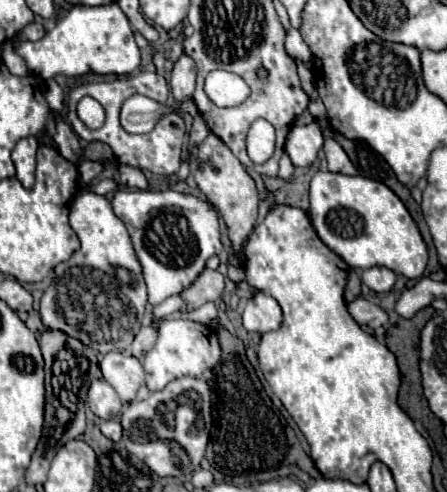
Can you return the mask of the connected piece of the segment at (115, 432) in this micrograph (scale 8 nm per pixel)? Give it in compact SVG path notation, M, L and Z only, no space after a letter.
M102 421L100 429L102 429L104 437L112 439L114 443L118 443L118 441L120 441L120 437L122 437L122 427L120 427L120 423L118 423L118 421Z

